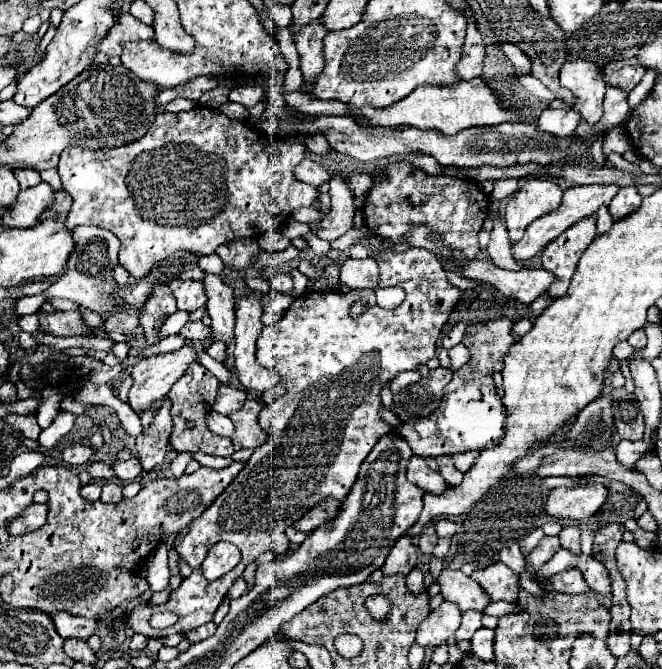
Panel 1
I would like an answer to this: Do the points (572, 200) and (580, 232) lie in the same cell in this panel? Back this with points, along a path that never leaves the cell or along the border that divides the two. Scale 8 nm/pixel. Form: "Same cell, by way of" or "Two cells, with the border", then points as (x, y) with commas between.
Two cells, with the border (540, 254), (551, 241), (560, 237), (577, 221), (594, 215)

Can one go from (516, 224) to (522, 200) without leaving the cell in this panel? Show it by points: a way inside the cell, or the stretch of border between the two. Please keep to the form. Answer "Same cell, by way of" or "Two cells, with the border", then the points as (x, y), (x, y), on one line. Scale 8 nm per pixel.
Same cell, by way of (517, 212)

